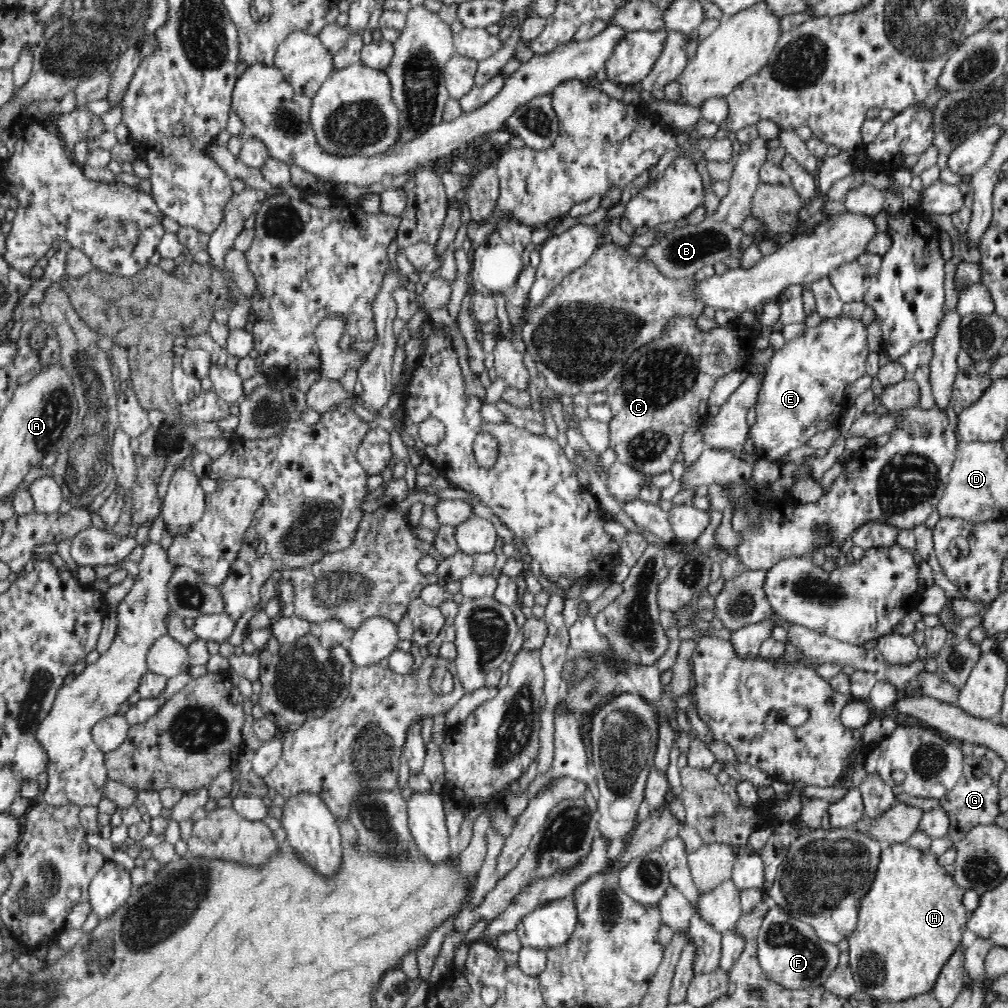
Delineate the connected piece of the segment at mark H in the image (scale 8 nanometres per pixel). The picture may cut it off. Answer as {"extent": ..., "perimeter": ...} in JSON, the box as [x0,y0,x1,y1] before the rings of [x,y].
{"extent":[849,843,967,1002],"perimeter":[[[894,843],[884,845],[884,850],[880,856],[880,864],[878,864],[875,877],[869,891],[861,898],[859,902],[859,916],[856,928],[849,934],[849,966],[853,971],[853,977],[857,982],[859,990],[868,992],[872,998],[876,998],[877,1002],[901,1002],[910,1000],[914,996],[920,994],[932,993],[936,984],[936,979],[942,970],[942,967],[948,962],[948,959],[957,952],[962,942],[962,933],[967,929],[966,909],[962,903],[965,890],[953,879],[953,875],[946,872],[944,867],[938,865],[937,857],[926,851],[920,851],[911,848],[907,843]]]}

